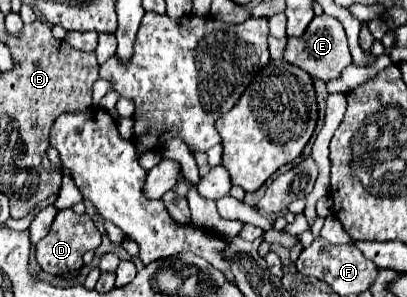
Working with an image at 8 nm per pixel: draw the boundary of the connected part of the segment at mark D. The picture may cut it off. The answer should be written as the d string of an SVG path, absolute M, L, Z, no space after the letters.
M63 209L57 213L51 231L37 243L37 263L43 271L51 275L63 275L73 273L83 267L83 255L91 249L97 249L101 245L101 233L97 231L93 219L83 213L77 215L73 209Z

